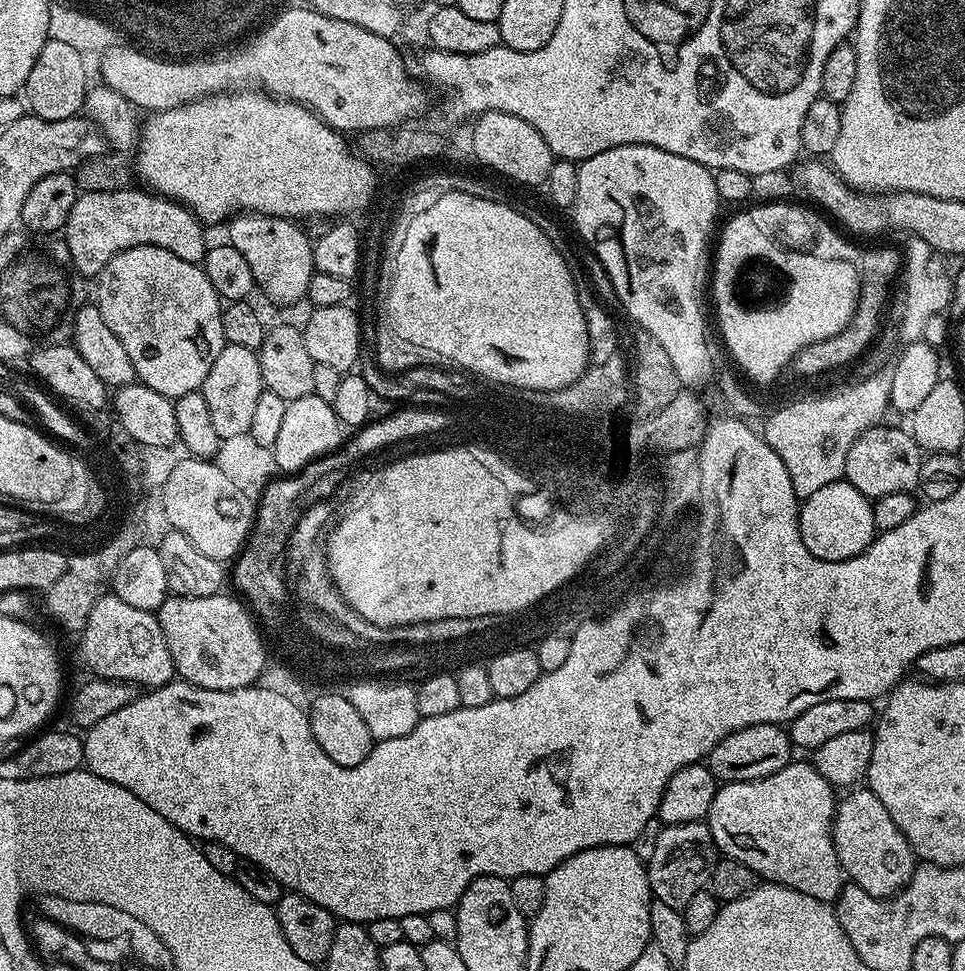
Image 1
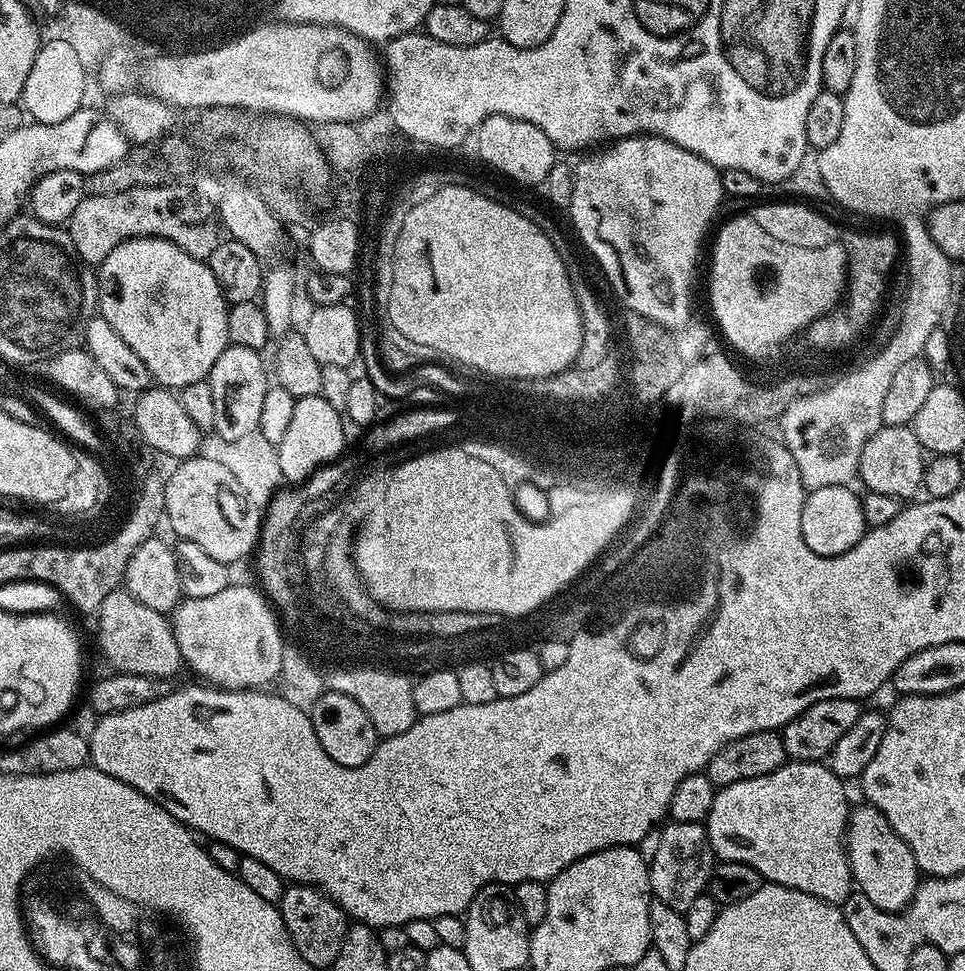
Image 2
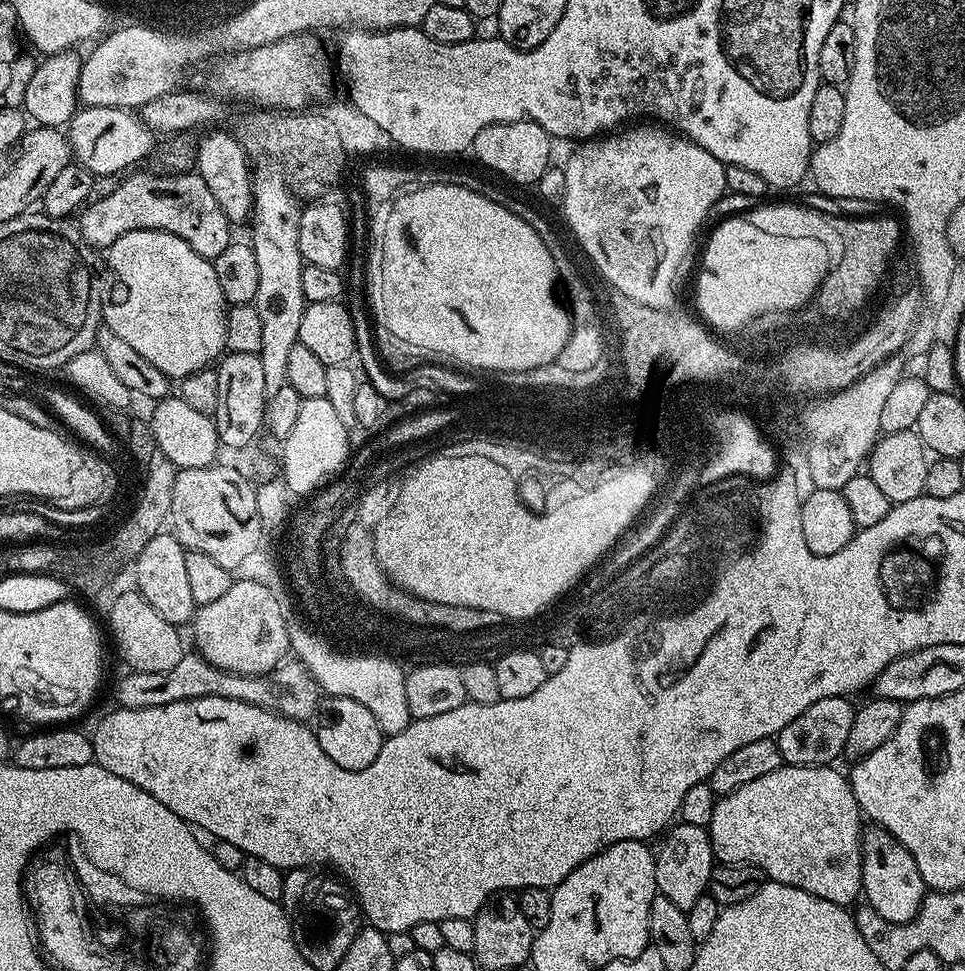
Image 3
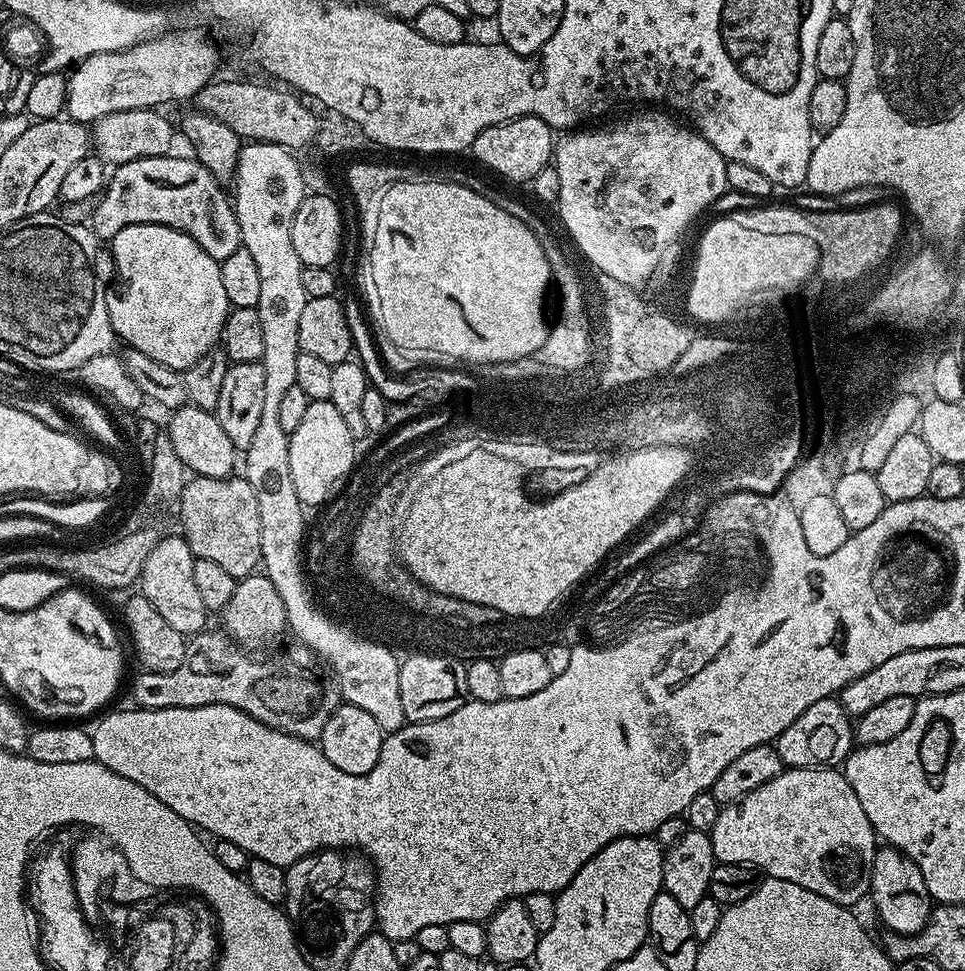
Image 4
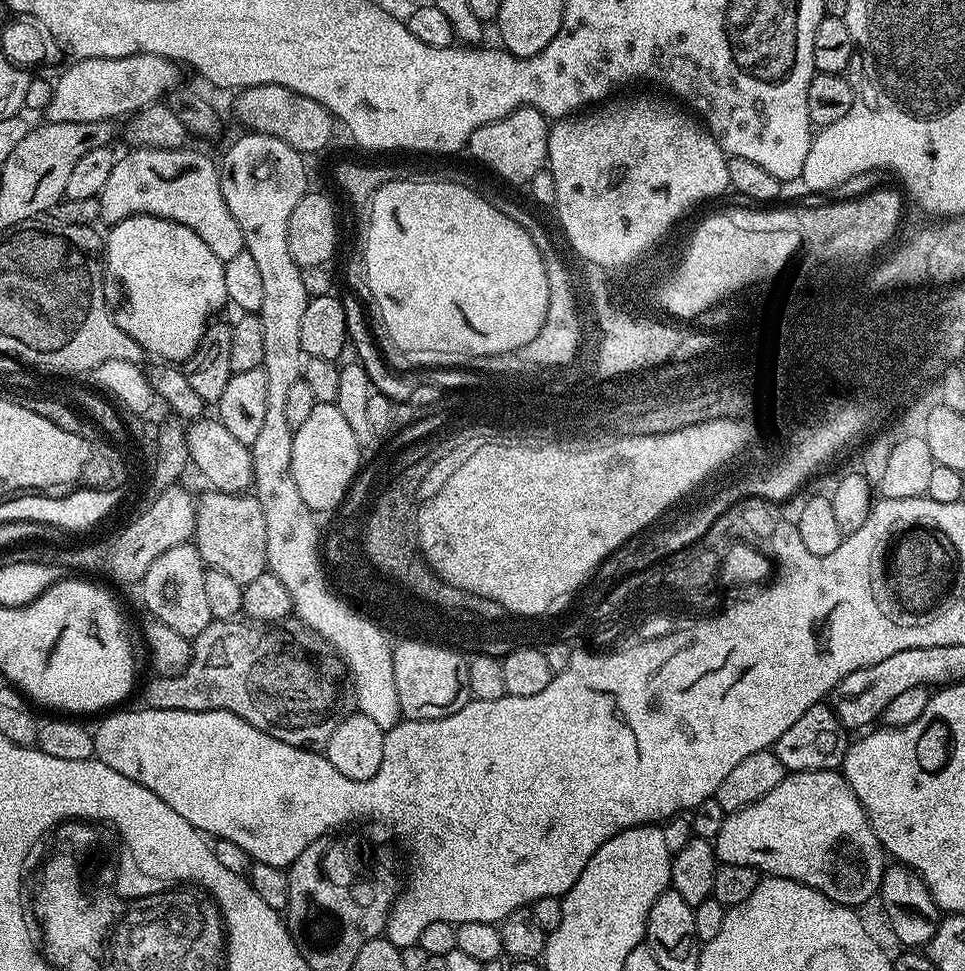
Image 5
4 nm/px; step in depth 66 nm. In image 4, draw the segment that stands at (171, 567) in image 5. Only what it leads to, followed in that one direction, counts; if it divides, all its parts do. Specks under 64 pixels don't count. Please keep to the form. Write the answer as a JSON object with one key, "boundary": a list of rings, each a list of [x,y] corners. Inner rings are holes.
{"boundary":[[[165,535],[154,546],[154,550],[150,550],[150,558],[146,558],[146,566],[138,581],[139,591],[150,602],[150,606],[154,606],[154,610],[162,614],[162,619],[186,638],[205,631],[207,624],[204,623],[210,619],[208,607],[202,602],[198,585],[194,582],[196,559],[183,535]]]}

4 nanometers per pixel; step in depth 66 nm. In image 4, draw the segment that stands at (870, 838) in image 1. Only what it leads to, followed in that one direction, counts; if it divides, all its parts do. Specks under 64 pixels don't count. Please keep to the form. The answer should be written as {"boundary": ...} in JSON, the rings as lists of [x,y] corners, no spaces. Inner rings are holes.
{"boundary":[[[891,846],[877,847],[874,854],[874,866],[870,870],[871,900],[877,914],[880,915],[881,922],[888,927],[887,931],[898,936],[913,936],[915,932],[922,930],[934,907],[933,898],[926,890],[926,878],[922,878],[922,870],[918,870],[918,866],[910,857]]]}

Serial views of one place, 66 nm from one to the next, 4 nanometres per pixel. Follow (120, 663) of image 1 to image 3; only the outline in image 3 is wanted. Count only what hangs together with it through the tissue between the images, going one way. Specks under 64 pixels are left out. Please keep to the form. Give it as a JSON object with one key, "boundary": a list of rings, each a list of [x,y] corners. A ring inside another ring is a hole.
{"boundary":[[[135,590],[113,598],[108,608],[108,628],[121,658],[131,671],[174,670],[176,663],[184,657],[186,645],[180,637],[181,629],[166,622],[166,618],[162,618],[162,614],[158,614],[158,610],[154,610],[154,606]]]}

